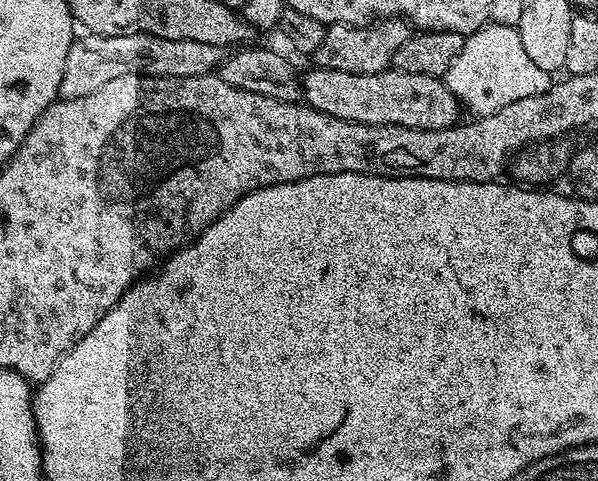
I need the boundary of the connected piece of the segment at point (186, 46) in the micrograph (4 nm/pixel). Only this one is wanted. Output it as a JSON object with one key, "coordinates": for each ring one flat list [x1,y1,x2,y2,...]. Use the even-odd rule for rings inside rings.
{"coordinates":[[141,32,129,36,84,34,81,37,81,40,80,37,73,39,70,54,66,54,66,70,62,70,60,96,66,100,90,94,90,90,98,90,98,86,111,82,113,78,122,78,122,74,178,78,206,76,219,69,222,59,222,49,210,46,206,42,158,38]]}

